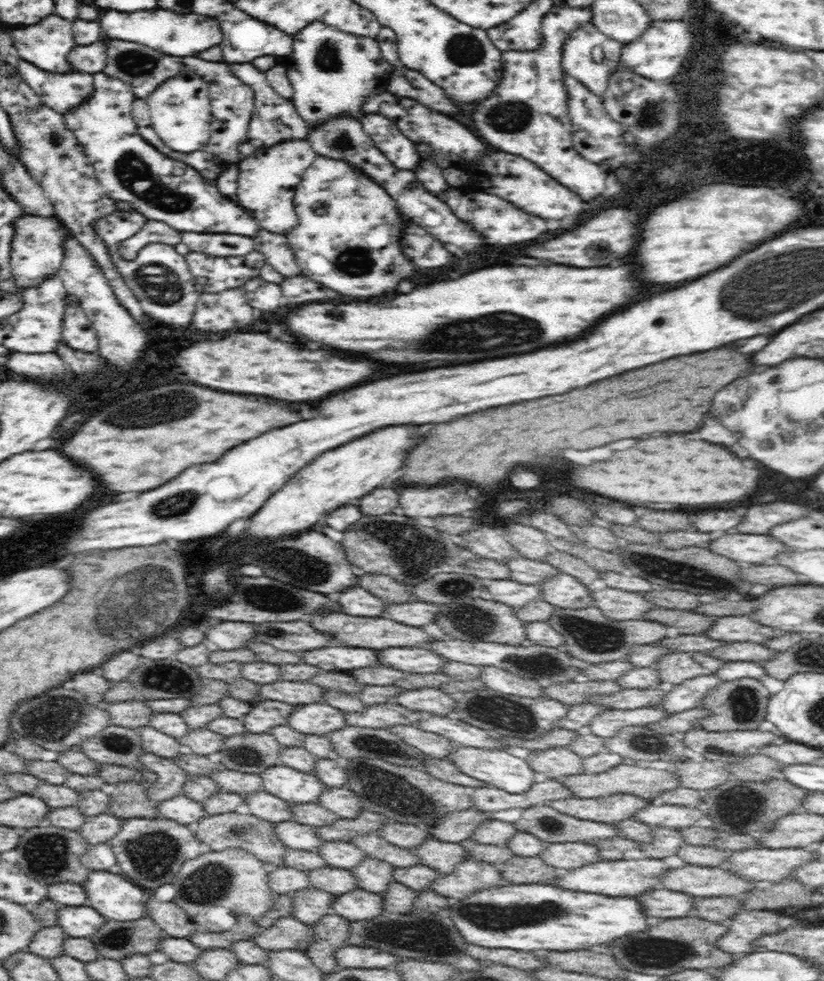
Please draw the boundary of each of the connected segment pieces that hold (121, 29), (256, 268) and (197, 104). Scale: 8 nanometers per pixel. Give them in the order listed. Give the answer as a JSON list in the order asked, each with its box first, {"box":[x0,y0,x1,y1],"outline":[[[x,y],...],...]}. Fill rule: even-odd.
[{"box":[100,8,222,56],"outline":[[[162,8],[156,10],[140,10],[132,14],[120,14],[116,10],[108,10],[100,18],[100,26],[104,37],[112,40],[132,40],[156,48],[174,56],[196,56],[202,50],[218,46],[222,42],[222,30],[216,18],[200,16],[200,14],[176,14]]]},{"box":[186,250,267,294],"outline":[[[254,250],[244,257],[212,258],[190,252],[186,258],[194,278],[210,294],[242,287],[250,278],[260,276],[262,266],[267,263],[264,254]]]},{"box":[148,72,212,152],"outline":[[[186,72],[184,76],[166,80],[160,84],[148,98],[152,126],[158,136],[176,152],[196,152],[202,150],[210,140],[210,124],[212,121],[211,98],[208,84],[196,72]]]}]

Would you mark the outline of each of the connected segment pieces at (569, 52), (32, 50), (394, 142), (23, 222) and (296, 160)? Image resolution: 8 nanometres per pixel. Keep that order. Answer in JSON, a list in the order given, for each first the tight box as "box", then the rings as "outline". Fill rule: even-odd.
[{"box":[562,22,623,96],"outline":[[[592,22],[582,24],[578,30],[570,32],[570,38],[564,40],[562,46],[562,66],[565,74],[581,82],[590,92],[596,96],[604,96],[608,88],[608,80],[616,70],[616,64],[620,62],[620,52],[623,43],[608,37],[600,32]]]},{"box":[3,14,77,74],"outline":[[[50,14],[48,18],[44,18],[42,22],[32,24],[32,26],[8,27],[3,29],[13,38],[14,46],[17,48],[20,58],[26,62],[30,62],[30,64],[33,64],[36,68],[44,72],[68,74],[68,72],[74,72],[74,67],[68,63],[68,59],[66,58],[74,50],[74,46],[77,45],[76,41],[74,41],[72,22]]]},{"box":[361,114,422,171],"outline":[[[367,114],[361,120],[364,132],[396,168],[414,171],[420,166],[422,160],[416,144],[408,140],[392,120],[380,114]]]},{"box":[10,216,69,288],"outline":[[[20,216],[14,222],[14,239],[10,248],[10,268],[14,281],[22,288],[35,287],[50,275],[56,275],[64,260],[65,241],[69,238],[67,227],[58,217]]]},{"box":[233,141,317,235],"outline":[[[287,141],[276,147],[264,148],[262,154],[238,162],[238,192],[233,198],[249,211],[261,228],[274,234],[286,235],[298,226],[298,215],[294,211],[294,188],[300,184],[302,174],[317,157],[309,141]]]}]

